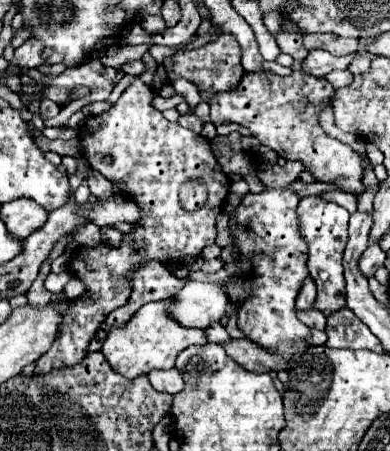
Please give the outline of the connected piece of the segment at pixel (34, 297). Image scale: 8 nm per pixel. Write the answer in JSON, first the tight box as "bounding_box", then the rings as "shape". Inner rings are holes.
{"bounding_box":[26,259,53,307],"shape":[[[46,259],[42,263],[38,276],[30,289],[26,292],[28,303],[37,307],[43,307],[52,300],[53,294],[44,287],[44,281],[51,272],[51,262]]]}

